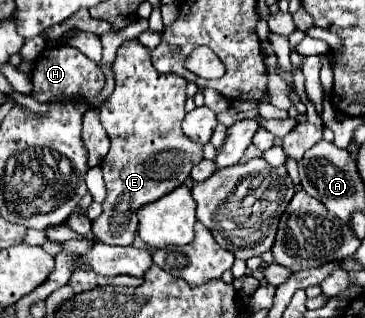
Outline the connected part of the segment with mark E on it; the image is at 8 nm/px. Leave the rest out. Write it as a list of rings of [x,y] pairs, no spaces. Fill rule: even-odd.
[[[135,38],[119,46],[117,60],[113,64],[115,90],[101,108],[101,124],[111,140],[111,150],[105,156],[101,170],[107,186],[107,198],[103,202],[103,212],[93,220],[95,240],[109,246],[131,246],[137,232],[137,210],[149,202],[159,200],[173,188],[189,178],[191,168],[203,160],[203,146],[189,140],[181,130],[181,120],[185,118],[185,86],[187,82],[177,74],[161,74],[151,64],[151,52]]]

